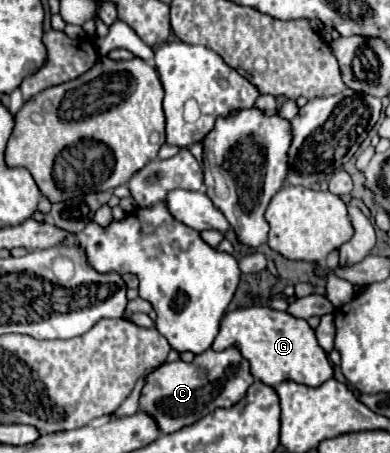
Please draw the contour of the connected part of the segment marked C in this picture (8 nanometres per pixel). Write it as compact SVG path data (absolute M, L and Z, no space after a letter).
M232 346L222 352L208 348L202 354L196 354L192 362L176 360L156 366L146 376L138 400L138 412L152 416L162 434L172 434L188 424L196 424L196 420L216 408L230 408L252 384L254 376L250 374L248 360L240 356L240 348Z

